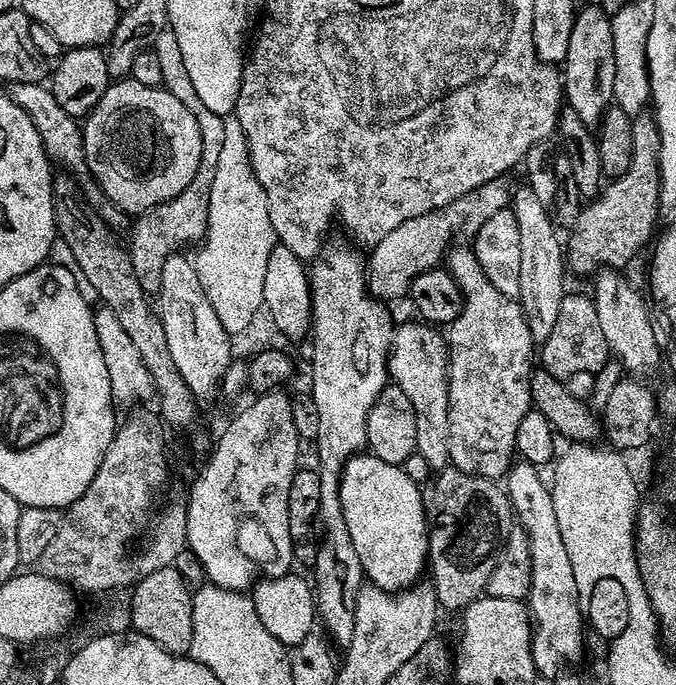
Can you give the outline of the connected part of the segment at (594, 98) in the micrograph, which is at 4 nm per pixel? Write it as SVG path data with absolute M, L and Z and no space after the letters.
M599 3L588 4L579 9L574 20L574 30L570 30L570 46L566 46L566 58L562 65L564 99L567 107L572 108L590 126L599 125L604 111L614 104L614 30L611 15Z

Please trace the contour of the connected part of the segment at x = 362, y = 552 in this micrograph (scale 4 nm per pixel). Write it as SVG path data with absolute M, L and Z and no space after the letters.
M357 454L351 456L346 462L344 472L340 476L340 501L342 502L342 514L346 518L346 530L350 530L350 539L354 541L354 551L358 554L358 562L362 562L362 570L369 585L381 588L387 592L398 592L401 588L410 588L425 575L426 561L428 559L428 526L429 517L426 515L426 496L420 493L421 485L411 480L404 472L403 467L390 462L382 462L382 458L371 454Z

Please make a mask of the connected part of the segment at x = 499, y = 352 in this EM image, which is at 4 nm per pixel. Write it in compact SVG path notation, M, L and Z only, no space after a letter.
M453 243L446 253L447 270L454 282L458 282L464 295L462 314L458 314L458 318L454 318L454 322L446 328L450 422L448 459L453 468L475 476L485 476L487 480L499 481L507 477L508 469L514 463L518 426L533 407L531 378L534 371L534 343L519 300L498 291L494 282L490 282L490 278L486 278L478 266L476 251L472 249L471 243L460 243Z

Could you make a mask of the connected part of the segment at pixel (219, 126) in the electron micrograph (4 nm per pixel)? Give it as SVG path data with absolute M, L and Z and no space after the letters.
M170 30L158 34L154 51L158 54L162 69L162 87L174 94L174 98L178 98L178 102L182 102L182 106L194 114L194 122L198 122L198 130L202 133L202 162L198 162L198 174L194 174L190 186L186 186L178 198L170 198L170 202L162 202L133 219L136 221L132 224L132 244L128 254L133 262L134 274L147 294L159 293L162 262L166 262L166 258L177 255L187 244L196 246L203 241L210 218L210 182L214 182L214 170L218 166L218 154L226 134L224 117L214 114L214 110L203 104L194 91L190 74L186 71L186 62L182 59L182 49L178 47L178 38Z

